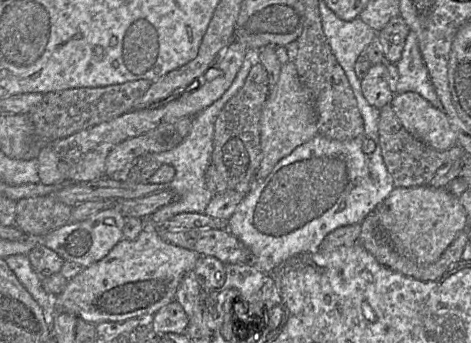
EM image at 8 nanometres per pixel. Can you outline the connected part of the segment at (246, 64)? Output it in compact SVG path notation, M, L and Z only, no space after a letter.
M244 59L238 73L236 74L235 79L233 80L232 84L230 87L224 92L224 94L216 100L213 104L210 106L206 107L199 113L195 114L192 116L193 122L192 122L192 127L187 135L187 137L175 148L161 152L161 153L155 153L153 154L153 160L156 162L163 162L164 164L169 164L172 165L175 168L175 176L174 178L169 182L169 183L160 183L160 184L165 184L165 190L171 190L177 195L177 199L173 201L172 203L158 209L156 212L154 212L149 218L147 218L147 223L156 225L158 223L161 223L167 219L170 219L171 217L180 214L180 213L205 213L205 210L207 206L209 205L210 201L213 198L213 193L207 188L206 186L206 181L205 181L205 173L210 165L211 162L211 156L213 152L213 140L214 140L214 130L215 130L215 122L216 119L225 106L225 104L240 90L240 88L244 85L244 82L251 70L251 68L255 64L250 61L250 59Z

